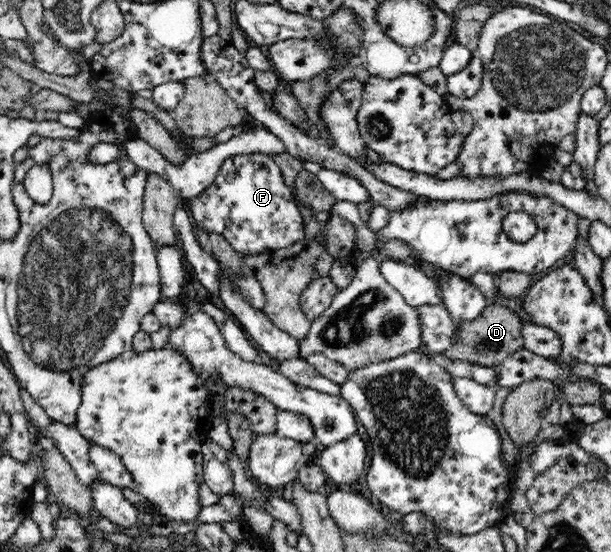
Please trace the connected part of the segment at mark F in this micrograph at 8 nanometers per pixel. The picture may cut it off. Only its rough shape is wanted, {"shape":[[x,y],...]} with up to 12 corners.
{"shape":[[273,156],[226,158],[183,203],[241,260],[304,238]]}

